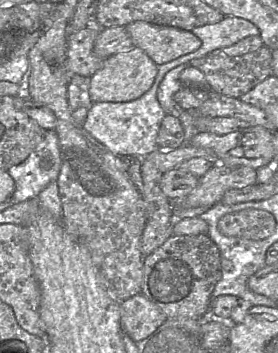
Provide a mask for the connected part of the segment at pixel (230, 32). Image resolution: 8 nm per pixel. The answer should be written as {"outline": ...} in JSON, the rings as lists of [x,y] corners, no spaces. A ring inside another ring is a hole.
{"outline":[[[224,16],[220,22],[215,24],[196,27],[191,32],[201,41],[200,48],[168,63],[159,65],[154,81],[157,87],[159,87],[165,75],[171,69],[181,64],[189,64],[193,59],[209,56],[214,50],[231,46],[246,37],[259,35],[259,30],[253,23],[231,16]]]}

